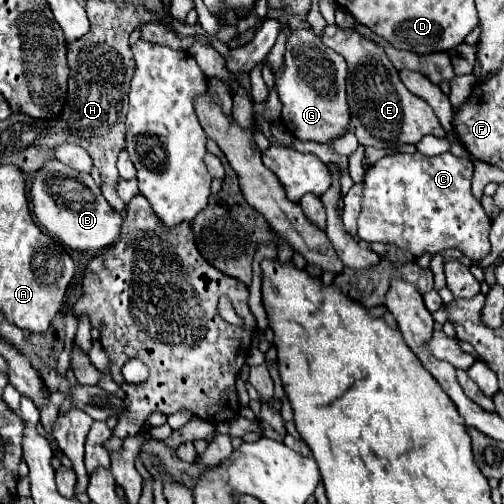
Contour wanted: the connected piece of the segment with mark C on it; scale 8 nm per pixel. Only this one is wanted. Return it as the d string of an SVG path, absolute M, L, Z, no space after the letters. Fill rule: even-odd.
M415 152L381 158L367 170L363 180L357 236L367 242L399 246L409 250L415 258L423 254L437 256L457 248L473 262L479 262L491 252L491 218L471 194L471 178L473 162L455 158L451 152L439 156Z

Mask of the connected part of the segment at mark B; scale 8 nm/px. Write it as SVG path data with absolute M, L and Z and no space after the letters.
M49 158L41 170L35 172L29 198L33 204L33 216L37 218L39 226L73 250L101 252L119 240L123 216L109 208L91 174L73 172L73 168L57 162L55 158Z

